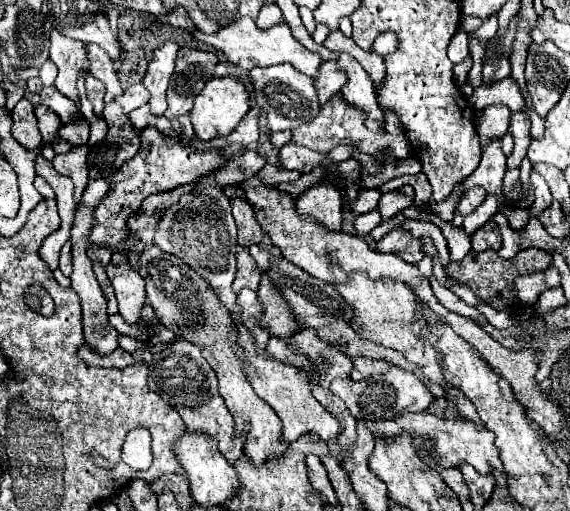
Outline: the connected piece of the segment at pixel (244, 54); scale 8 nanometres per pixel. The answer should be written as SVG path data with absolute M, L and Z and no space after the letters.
M244 17L238 23L232 23L232 25L220 29L218 33L212 33L212 35L206 35L202 31L194 31L194 39L202 41L202 43L208 43L208 45L214 45L216 49L220 49L228 57L230 63L234 63L234 65L238 65L242 69L270 67L270 65L278 65L278 63L290 63L300 73L304 73L308 77L314 77L318 73L320 65L324 63L322 61L322 55L320 53L314 53L314 51L308 51L290 33L290 27L288 25L278 23L278 25L272 25L268 29L260 29L252 17Z

